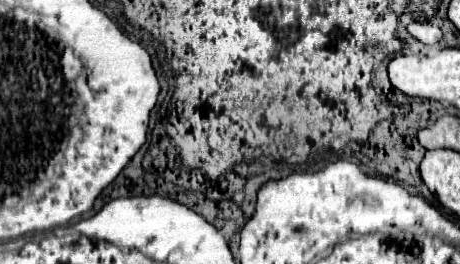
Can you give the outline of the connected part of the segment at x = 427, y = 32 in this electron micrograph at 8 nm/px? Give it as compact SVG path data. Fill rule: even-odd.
M413 21L407 29L415 39L419 39L421 43L427 43L427 45L435 45L443 37L443 31L435 25L419 25L417 21Z

